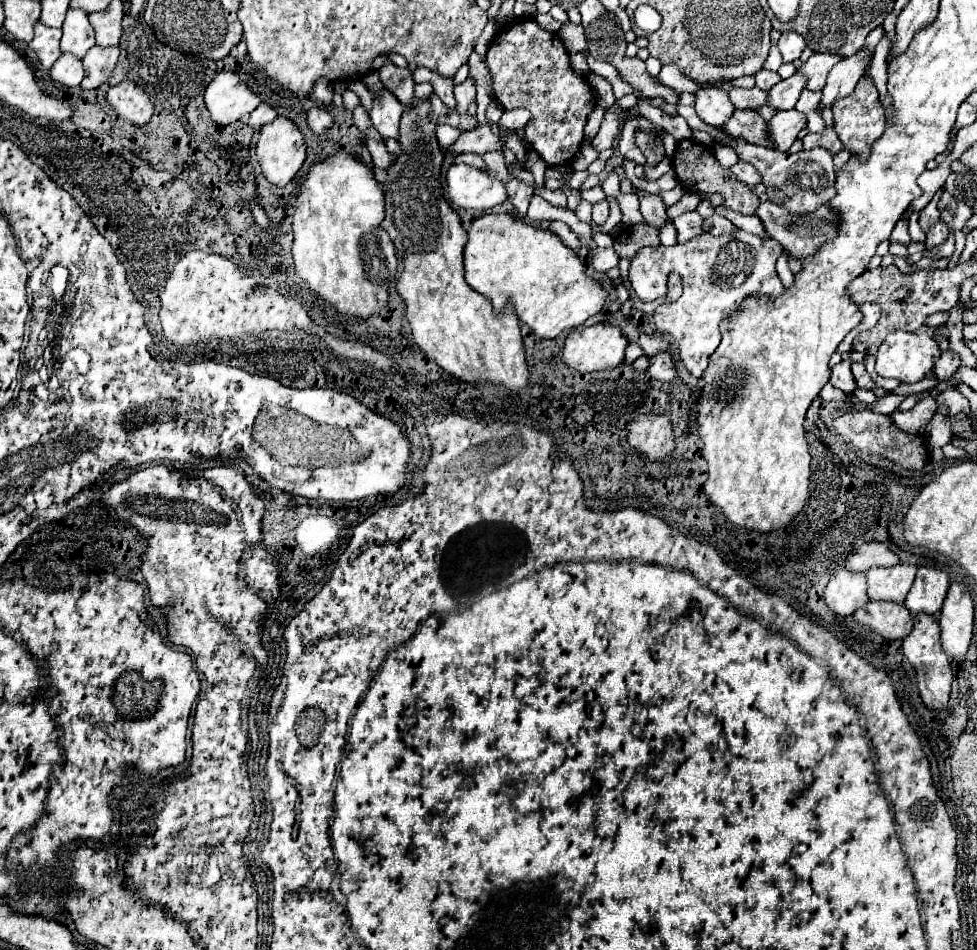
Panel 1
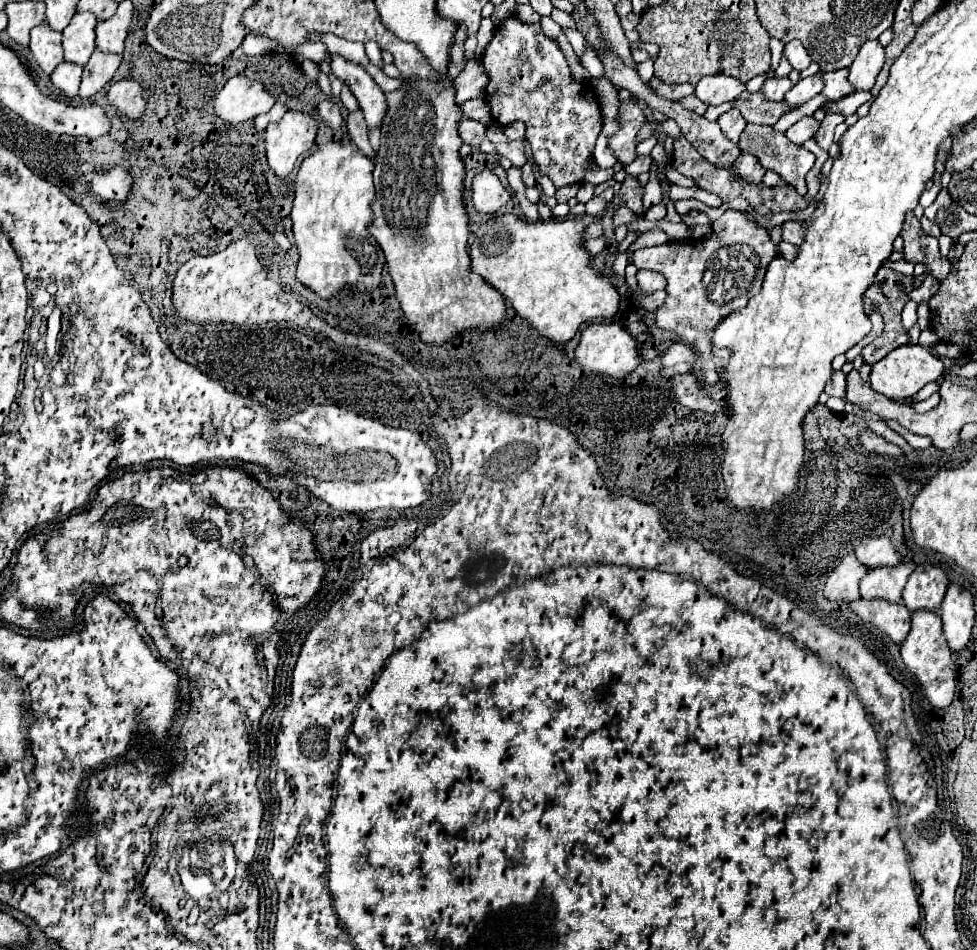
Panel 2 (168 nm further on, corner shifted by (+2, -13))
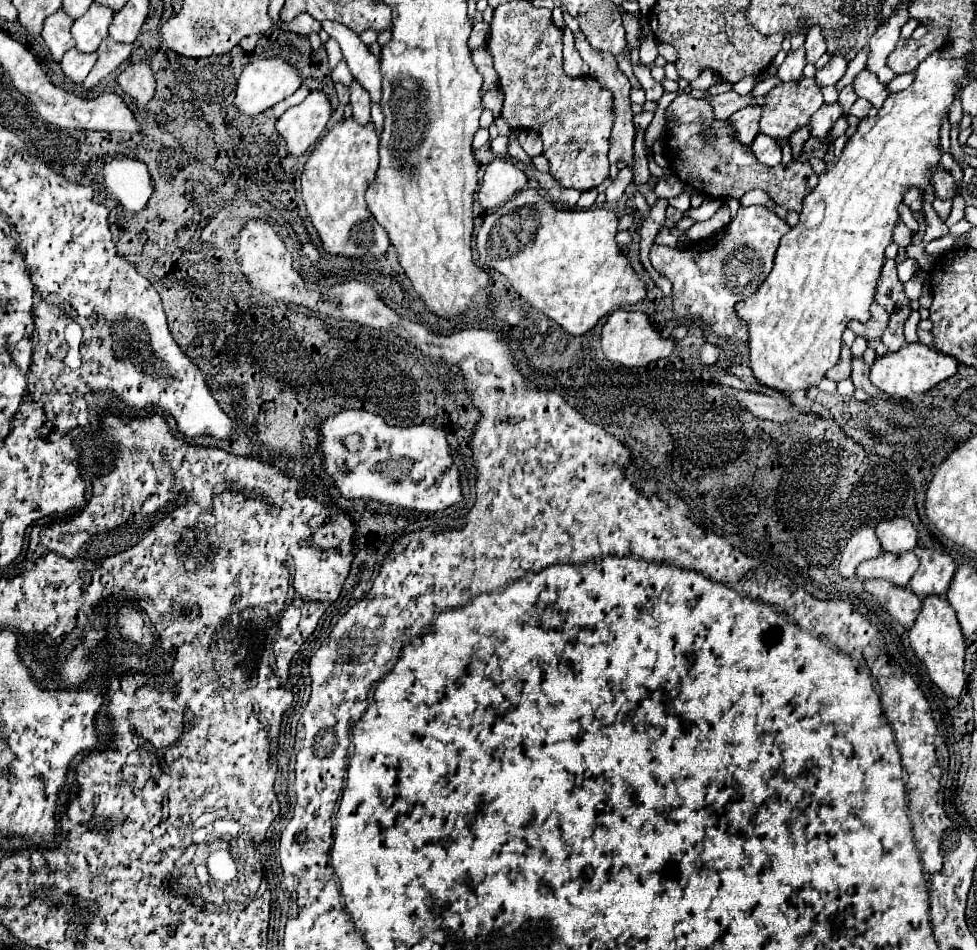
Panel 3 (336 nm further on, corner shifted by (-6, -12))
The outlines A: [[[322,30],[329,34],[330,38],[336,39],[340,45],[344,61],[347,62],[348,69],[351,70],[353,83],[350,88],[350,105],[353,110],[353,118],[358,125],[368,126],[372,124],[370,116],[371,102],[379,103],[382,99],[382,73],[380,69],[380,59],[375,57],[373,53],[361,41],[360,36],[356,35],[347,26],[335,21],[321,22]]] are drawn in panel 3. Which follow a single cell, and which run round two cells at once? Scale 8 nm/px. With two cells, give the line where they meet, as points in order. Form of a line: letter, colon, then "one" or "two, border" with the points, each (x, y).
A: two, border (353, 80), (356, 80), (368, 93), (371, 101)

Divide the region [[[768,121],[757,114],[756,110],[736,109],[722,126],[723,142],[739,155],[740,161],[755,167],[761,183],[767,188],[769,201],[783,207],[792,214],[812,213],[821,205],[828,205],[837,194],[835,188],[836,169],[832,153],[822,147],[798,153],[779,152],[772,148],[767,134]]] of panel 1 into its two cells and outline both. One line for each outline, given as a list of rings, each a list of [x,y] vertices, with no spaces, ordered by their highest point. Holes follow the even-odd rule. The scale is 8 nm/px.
[[[736,109],[722,130],[729,132],[732,137],[744,139],[751,145],[772,148],[771,139],[767,134],[768,121],[757,114],[756,110]]]
[[[722,130],[723,142],[739,155],[740,161],[750,163],[755,167],[761,183],[767,188],[769,201],[783,207],[792,214],[812,213],[821,205],[828,205],[837,194],[835,188],[836,169],[832,153],[822,147],[798,153],[779,152],[774,148],[751,145],[744,139],[732,137],[729,132]]]

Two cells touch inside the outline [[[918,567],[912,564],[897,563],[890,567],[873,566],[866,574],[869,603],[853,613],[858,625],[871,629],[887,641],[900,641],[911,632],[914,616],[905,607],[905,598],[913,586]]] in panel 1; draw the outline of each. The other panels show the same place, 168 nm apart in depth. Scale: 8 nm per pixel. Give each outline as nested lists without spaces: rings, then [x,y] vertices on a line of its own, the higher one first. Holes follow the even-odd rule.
[[[902,562],[887,568],[873,566],[866,574],[869,599],[905,604],[917,571],[916,565]]]
[[[869,600],[863,609],[853,613],[858,625],[871,629],[887,641],[900,641],[911,632],[914,616],[905,604]]]

